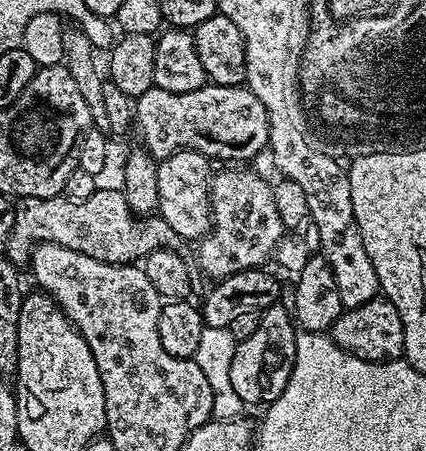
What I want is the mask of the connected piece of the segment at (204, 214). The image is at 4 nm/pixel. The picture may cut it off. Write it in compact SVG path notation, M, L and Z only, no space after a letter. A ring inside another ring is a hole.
M177 150L158 162L156 188L158 189L157 213L166 221L168 228L178 234L179 239L206 237L211 227L210 182L211 163L195 150Z

